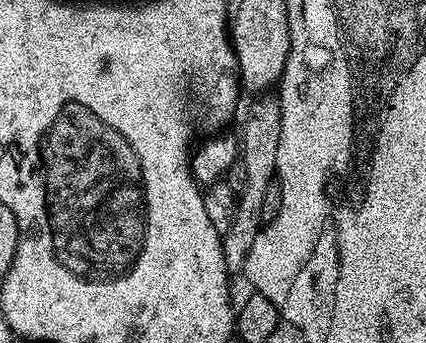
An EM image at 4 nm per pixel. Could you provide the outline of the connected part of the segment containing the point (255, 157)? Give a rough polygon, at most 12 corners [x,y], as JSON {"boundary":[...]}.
{"boundary":[[256,99],[238,132],[247,186],[222,234],[229,271],[243,270],[276,175],[279,100]]}

